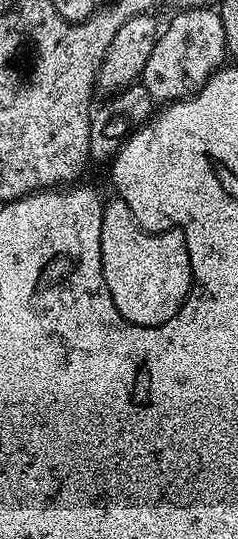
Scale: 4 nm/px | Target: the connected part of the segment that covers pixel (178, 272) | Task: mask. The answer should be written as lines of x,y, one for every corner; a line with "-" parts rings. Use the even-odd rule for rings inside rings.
118,196
103,207
99,259
106,288
118,312
131,324
144,328
155,328
175,317
194,284
183,232
174,226
162,230
141,228
128,203

